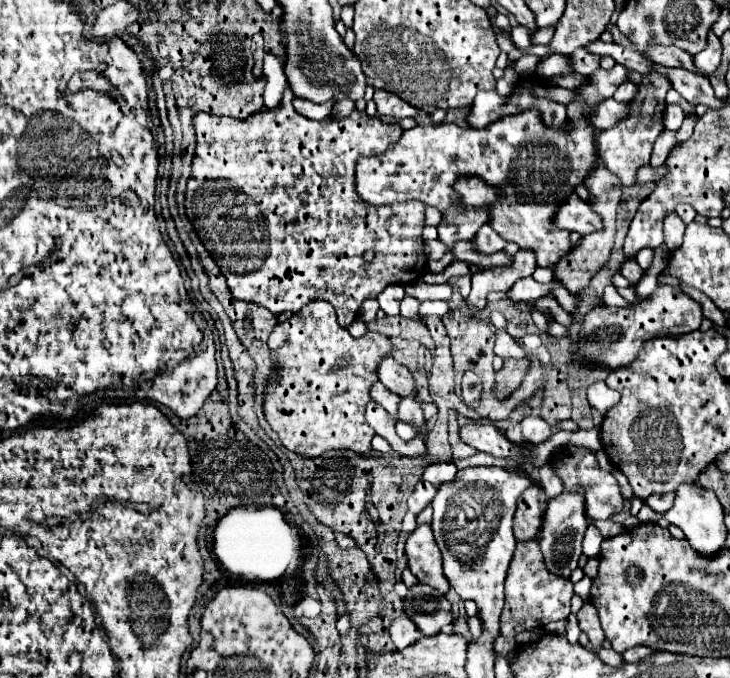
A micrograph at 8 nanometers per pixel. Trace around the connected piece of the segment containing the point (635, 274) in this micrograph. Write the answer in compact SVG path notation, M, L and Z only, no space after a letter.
M628 259L626 263L624 263L624 267L622 267L622 275L632 283L632 281L638 281L640 277L642 277L642 269L640 269L640 265L634 261L634 259Z

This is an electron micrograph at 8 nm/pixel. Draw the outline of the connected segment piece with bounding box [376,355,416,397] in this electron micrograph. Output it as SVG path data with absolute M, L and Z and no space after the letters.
M392 355L384 357L384 361L380 361L376 373L378 373L378 379L380 379L388 389L392 389L394 393L398 393L398 395L408 395L408 397L416 397L412 373L408 371L408 381L406 381L406 369L404 369L404 365L396 363L396 359L394 359Z

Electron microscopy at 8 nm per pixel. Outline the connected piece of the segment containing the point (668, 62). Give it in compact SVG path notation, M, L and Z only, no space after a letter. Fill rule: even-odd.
M654 45L646 51L646 57L658 65L664 67L680 67L686 71L692 71L696 75L706 77L706 73L700 73L700 69L696 69L696 65L692 65L692 55L688 55L686 51L678 49L678 47L664 47L664 45Z

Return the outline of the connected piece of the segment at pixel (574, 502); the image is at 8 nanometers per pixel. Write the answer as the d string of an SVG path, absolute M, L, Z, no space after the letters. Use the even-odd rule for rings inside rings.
M562 493L548 503L540 531L540 549L544 553L544 563L548 565L550 573L558 577L570 577L570 573L578 567L578 557L582 555L582 537L586 527L588 519L584 517L582 493Z

